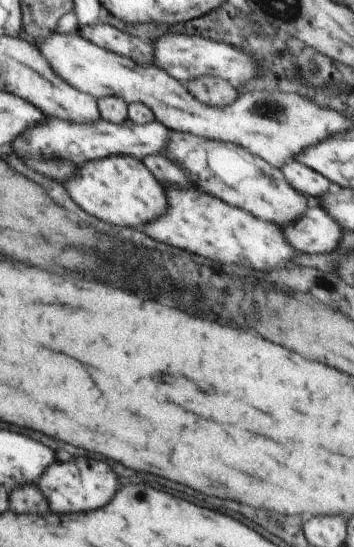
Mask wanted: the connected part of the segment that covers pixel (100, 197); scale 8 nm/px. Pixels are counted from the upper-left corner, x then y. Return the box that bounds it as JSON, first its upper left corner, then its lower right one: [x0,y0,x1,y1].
[66,154,166,227]

